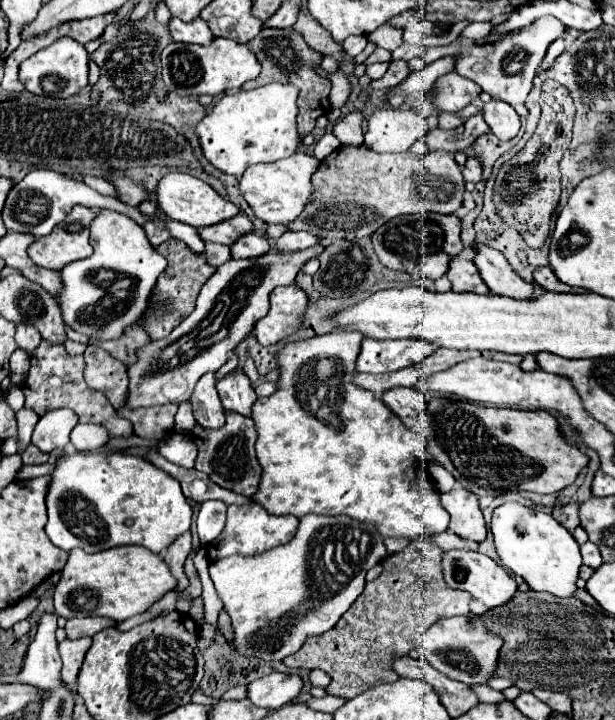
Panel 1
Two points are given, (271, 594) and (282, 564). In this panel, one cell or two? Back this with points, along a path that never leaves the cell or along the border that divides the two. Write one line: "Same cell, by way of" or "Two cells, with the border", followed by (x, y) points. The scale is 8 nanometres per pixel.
Same cell, by way of (279, 579)

